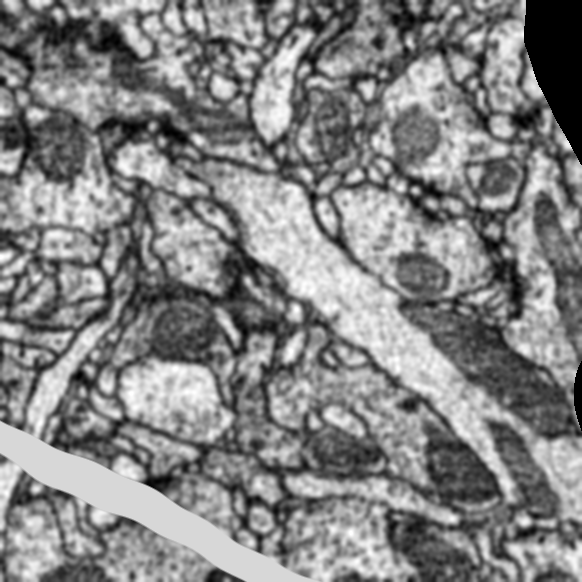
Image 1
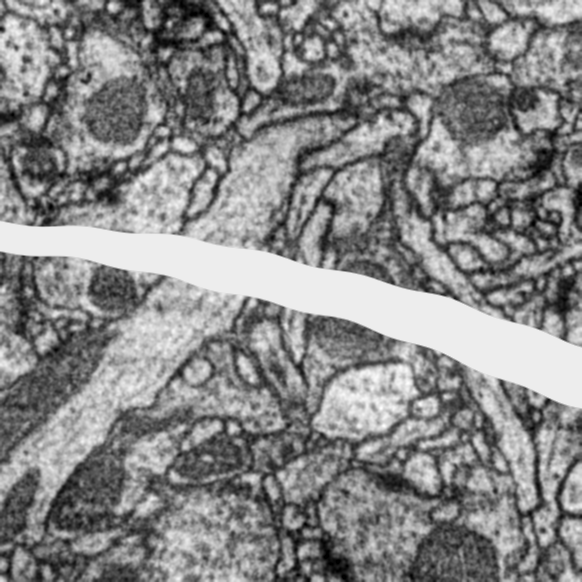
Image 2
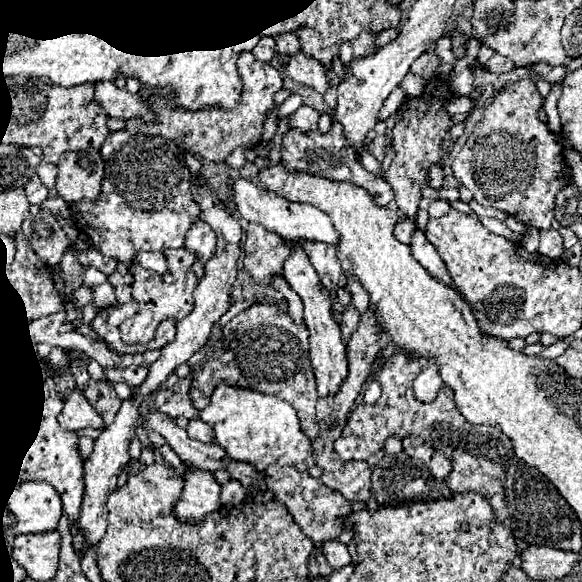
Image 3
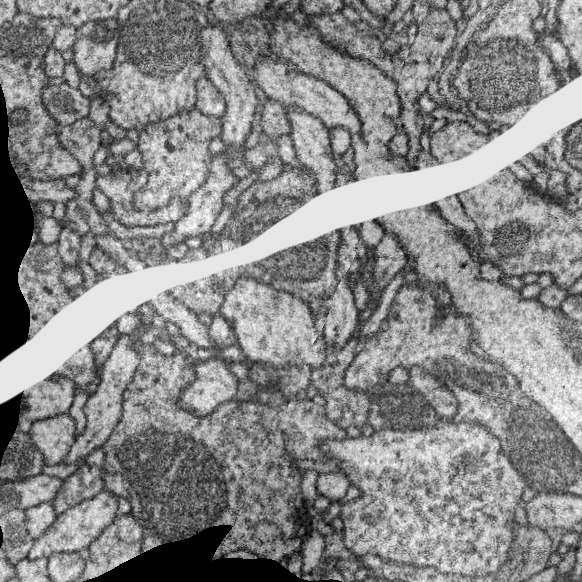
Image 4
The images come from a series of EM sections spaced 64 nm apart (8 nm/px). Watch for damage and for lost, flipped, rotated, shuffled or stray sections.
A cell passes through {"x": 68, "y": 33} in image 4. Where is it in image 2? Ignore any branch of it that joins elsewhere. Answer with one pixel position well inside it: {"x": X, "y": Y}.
{"x": 569, "y": 112}

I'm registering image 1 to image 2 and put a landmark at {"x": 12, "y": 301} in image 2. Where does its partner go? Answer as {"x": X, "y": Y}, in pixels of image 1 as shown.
{"x": 518, "y": 286}

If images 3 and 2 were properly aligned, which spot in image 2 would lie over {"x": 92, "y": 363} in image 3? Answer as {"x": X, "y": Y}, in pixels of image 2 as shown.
{"x": 539, "y": 283}

